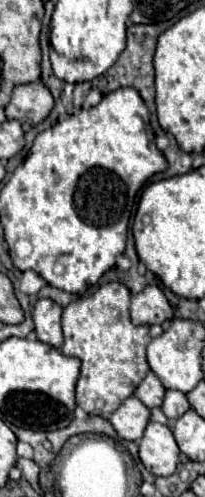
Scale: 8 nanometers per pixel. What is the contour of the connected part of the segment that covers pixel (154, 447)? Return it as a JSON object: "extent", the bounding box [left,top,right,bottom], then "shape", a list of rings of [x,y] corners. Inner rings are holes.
{"extent":[139,422,179,476],"shape":[[[149,422],[139,440],[139,458],[143,466],[155,476],[171,476],[179,464],[179,448],[165,424]]]}

